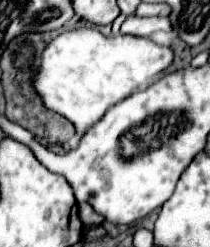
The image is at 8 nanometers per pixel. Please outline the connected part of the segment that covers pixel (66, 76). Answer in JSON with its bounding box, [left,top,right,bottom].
[34,28,175,134]

